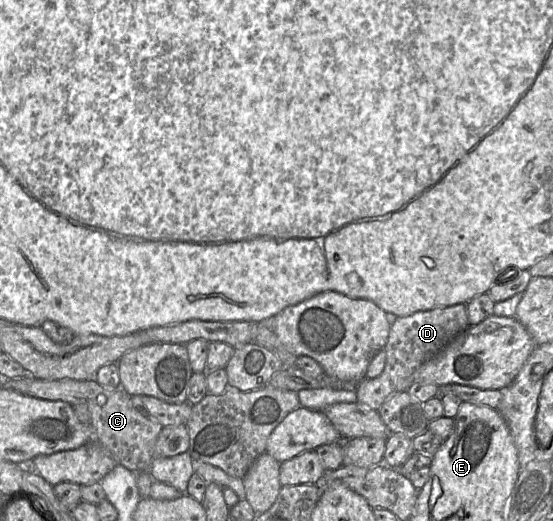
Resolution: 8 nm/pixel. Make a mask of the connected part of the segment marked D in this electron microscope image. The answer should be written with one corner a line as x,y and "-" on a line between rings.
462,303
397,317
391,324
388,340
384,347
386,351
384,370
376,378
364,378
357,384
355,390
357,402
378,410
393,394
407,391
414,383
414,372
468,327
467,306

